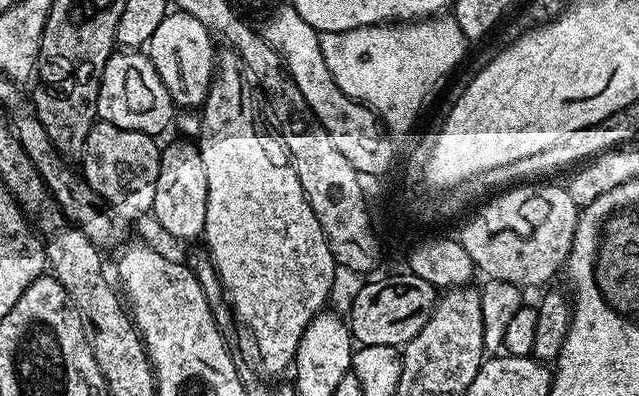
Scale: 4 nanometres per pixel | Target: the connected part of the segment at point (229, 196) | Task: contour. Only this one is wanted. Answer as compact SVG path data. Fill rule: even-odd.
M220 50L211 91L201 108L203 120L199 123L197 146L207 182L207 212L202 234L202 238L207 239L205 250L223 283L223 294L234 318L236 315L255 338L258 370L267 376L279 375L294 364L301 333L305 333L306 326L324 310L329 300L336 262L288 156L281 153L278 142L270 143L263 136L254 90L252 76L245 70L237 52Z

